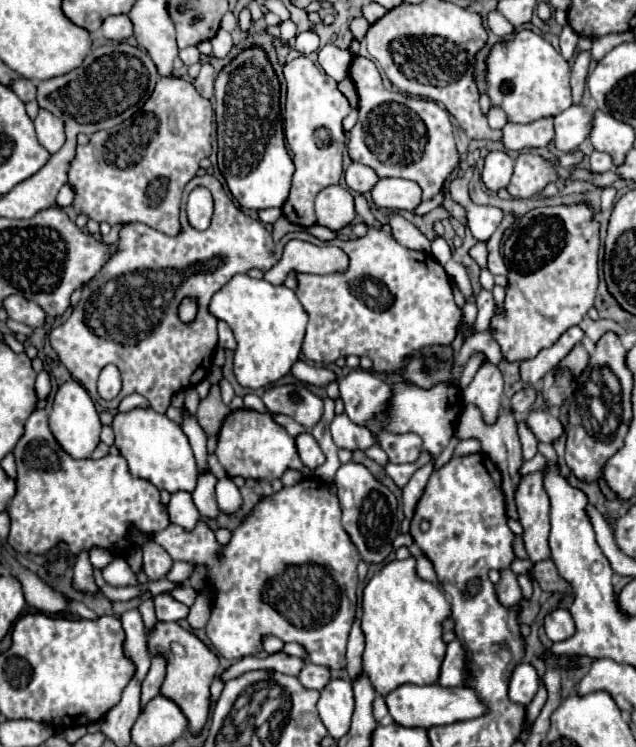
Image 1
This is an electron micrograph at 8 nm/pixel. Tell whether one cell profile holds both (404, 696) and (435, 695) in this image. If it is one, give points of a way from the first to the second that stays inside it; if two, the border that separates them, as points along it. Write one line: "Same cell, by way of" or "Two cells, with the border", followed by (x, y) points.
Same cell, by way of (419, 696)

